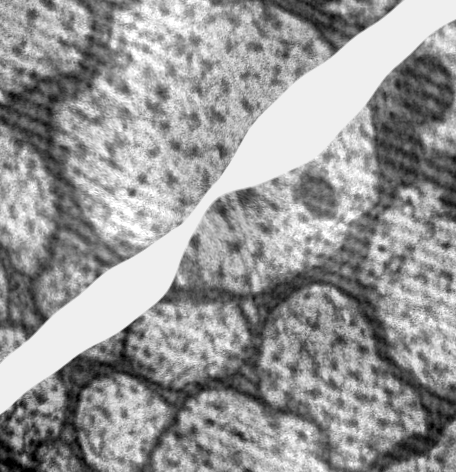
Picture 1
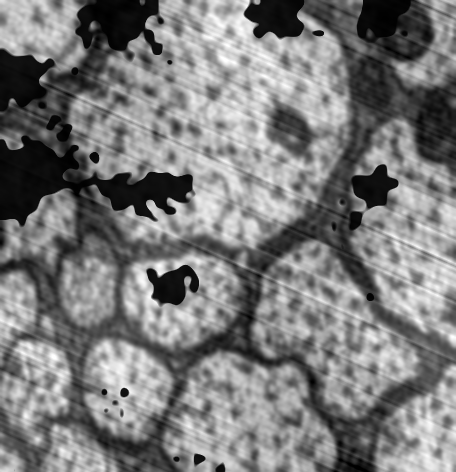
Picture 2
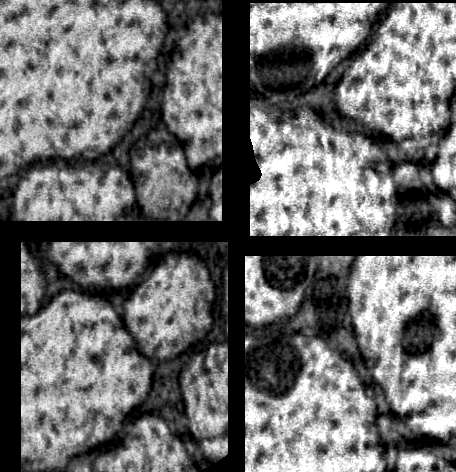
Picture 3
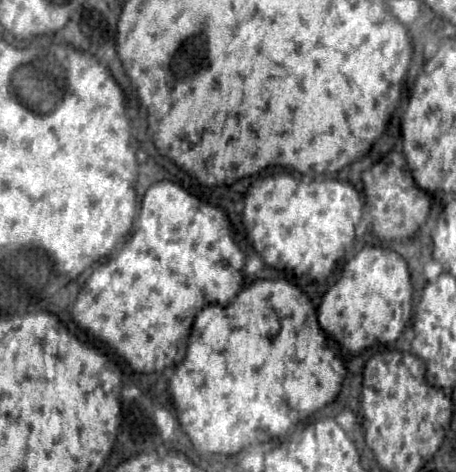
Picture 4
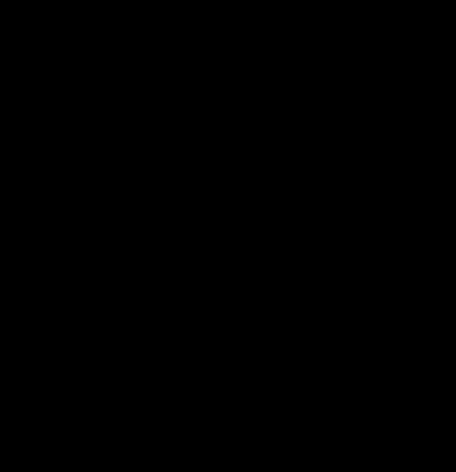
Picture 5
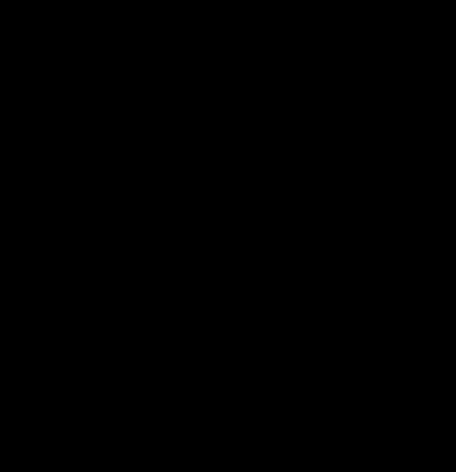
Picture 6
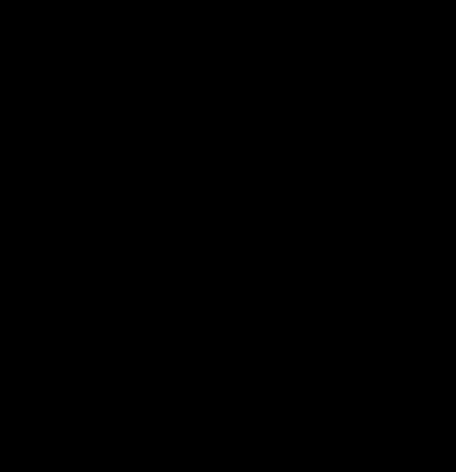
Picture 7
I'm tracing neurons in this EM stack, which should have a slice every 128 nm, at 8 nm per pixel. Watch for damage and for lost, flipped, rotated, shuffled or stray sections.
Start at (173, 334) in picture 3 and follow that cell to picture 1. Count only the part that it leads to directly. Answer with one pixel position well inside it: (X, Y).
(118, 421)

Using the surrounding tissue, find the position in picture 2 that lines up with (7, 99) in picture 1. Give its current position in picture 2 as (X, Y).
(32, 118)

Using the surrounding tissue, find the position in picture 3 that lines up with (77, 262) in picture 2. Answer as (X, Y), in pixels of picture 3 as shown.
(164, 172)

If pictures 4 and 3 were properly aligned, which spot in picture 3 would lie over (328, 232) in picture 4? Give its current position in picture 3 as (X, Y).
(107, 204)

